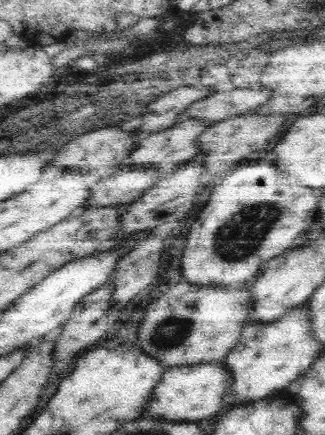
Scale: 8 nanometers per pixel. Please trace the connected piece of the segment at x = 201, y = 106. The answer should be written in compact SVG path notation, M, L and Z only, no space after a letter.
M258 86L256 88L234 88L227 92L214 91L208 97L195 101L184 113L183 119L198 119L212 125L230 117L242 115L260 108L274 92Z

